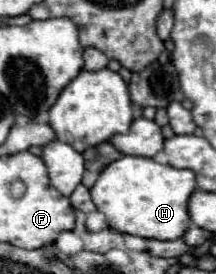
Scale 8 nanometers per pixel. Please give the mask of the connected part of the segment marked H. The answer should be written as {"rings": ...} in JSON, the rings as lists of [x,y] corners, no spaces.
{"rings":[[[124,155],[100,173],[90,193],[96,209],[106,215],[110,229],[144,239],[172,241],[180,239],[190,225],[188,197],[194,189],[196,179],[190,169],[174,169],[148,157]]]}

